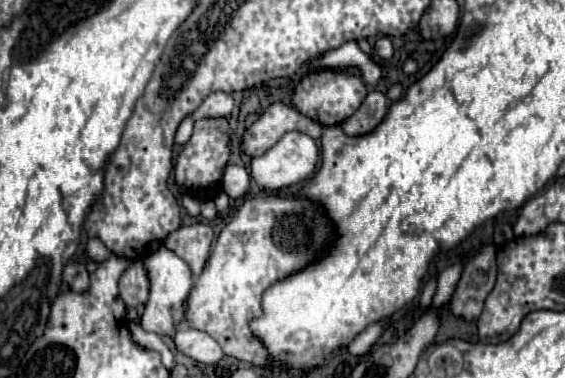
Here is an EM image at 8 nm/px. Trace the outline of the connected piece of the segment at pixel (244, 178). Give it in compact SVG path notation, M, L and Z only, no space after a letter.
M228 164L224 168L222 180L220 180L220 188L228 194L228 196L244 196L250 188L250 178L248 178L248 170L244 166L234 166Z

